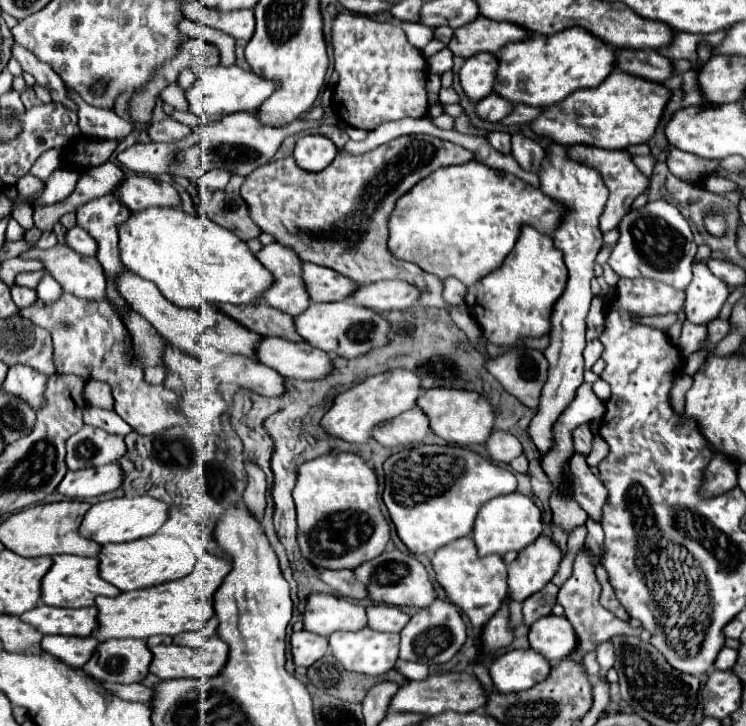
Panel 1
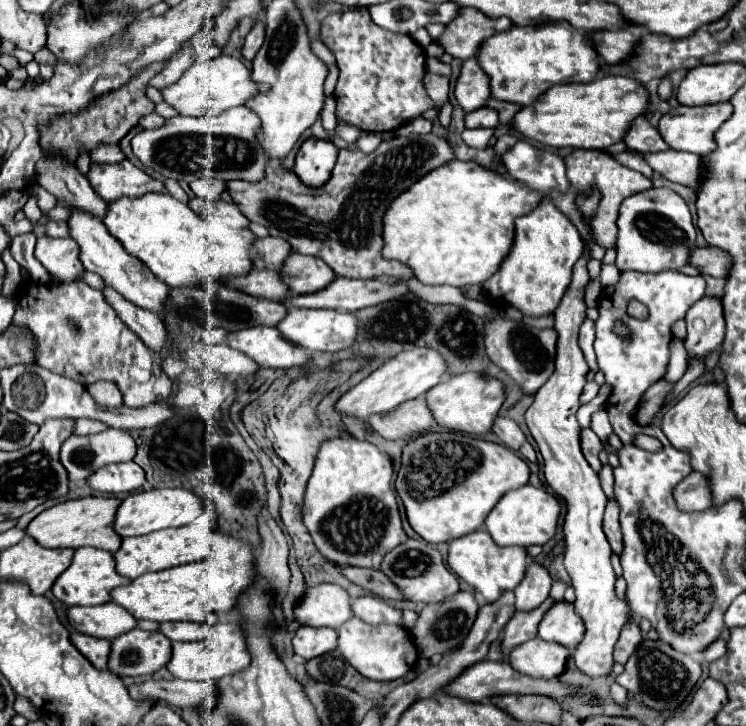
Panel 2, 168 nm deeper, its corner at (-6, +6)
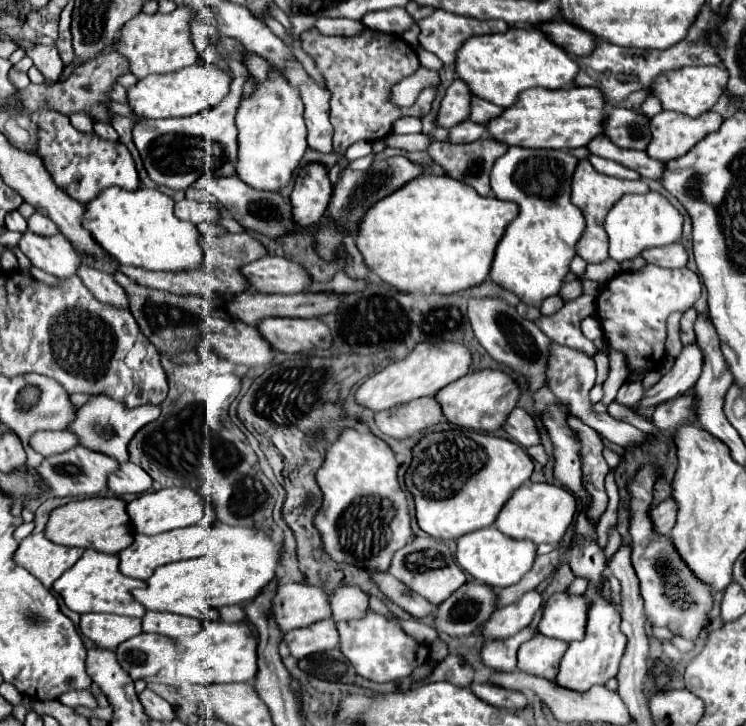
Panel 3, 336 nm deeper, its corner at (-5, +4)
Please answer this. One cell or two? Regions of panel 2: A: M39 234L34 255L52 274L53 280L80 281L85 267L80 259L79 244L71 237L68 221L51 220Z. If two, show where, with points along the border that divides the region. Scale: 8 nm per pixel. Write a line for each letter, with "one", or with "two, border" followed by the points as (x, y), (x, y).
A: two, border (42, 233), (50, 236), (69, 237)

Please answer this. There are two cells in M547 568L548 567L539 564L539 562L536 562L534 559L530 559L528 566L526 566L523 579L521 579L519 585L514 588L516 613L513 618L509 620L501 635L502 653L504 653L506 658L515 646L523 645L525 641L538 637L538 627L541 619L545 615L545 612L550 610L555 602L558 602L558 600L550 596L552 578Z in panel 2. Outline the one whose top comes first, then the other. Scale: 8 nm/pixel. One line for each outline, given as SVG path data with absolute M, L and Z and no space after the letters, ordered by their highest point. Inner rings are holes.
M530 559L523 579L514 588L516 611L533 610L550 595L552 578L547 568Z
M548 596L540 606L529 611L516 611L509 620L501 635L502 653L507 658L515 646L523 645L527 640L538 637L538 627L547 610L558 602L552 596Z

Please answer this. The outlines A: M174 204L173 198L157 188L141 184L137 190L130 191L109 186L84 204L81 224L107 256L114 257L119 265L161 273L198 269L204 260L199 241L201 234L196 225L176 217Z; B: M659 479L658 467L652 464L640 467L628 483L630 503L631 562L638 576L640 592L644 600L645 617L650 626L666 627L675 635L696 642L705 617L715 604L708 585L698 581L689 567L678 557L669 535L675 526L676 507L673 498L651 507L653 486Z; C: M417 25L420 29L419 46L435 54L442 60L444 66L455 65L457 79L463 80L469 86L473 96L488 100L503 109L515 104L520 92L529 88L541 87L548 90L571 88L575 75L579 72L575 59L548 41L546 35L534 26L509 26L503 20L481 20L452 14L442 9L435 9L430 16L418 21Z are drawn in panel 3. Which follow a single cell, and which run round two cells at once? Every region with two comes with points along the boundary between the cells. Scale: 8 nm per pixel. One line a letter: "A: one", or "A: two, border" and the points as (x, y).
A: one
B: two, border (651, 507), (648, 515), (653, 530), (662, 536), (668, 537)
C: two, border (509, 26), (504, 31), (468, 37), (455, 52), (455, 64)

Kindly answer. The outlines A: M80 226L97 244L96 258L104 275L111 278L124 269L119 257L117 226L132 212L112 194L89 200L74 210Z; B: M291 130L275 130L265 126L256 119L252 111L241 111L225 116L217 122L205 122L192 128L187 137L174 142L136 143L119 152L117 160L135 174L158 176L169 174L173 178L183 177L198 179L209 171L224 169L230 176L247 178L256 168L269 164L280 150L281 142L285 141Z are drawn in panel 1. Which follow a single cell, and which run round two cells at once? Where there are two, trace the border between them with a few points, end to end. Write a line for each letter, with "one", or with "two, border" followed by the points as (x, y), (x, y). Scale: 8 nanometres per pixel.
A: one
B: one

